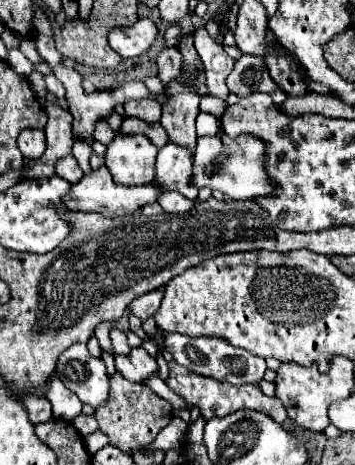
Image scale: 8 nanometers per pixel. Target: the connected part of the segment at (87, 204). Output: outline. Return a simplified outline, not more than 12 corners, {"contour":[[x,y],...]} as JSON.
{"contour":[[105,165],[65,197],[69,209],[105,217],[155,203],[159,185],[115,185]]}

